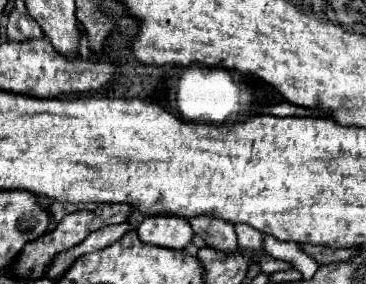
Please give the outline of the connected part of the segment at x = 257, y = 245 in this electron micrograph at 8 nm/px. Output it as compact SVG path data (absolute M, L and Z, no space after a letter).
M236 224L238 234L238 246L240 250L248 250L254 254L264 254L264 234L248 224Z

